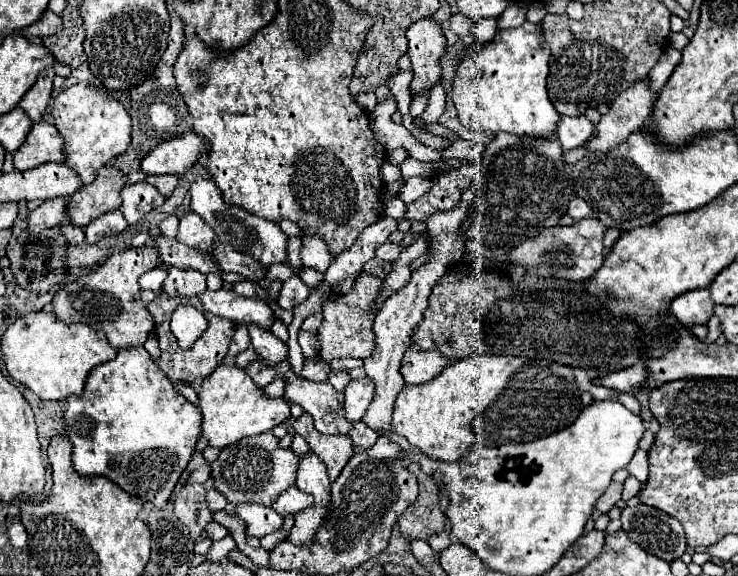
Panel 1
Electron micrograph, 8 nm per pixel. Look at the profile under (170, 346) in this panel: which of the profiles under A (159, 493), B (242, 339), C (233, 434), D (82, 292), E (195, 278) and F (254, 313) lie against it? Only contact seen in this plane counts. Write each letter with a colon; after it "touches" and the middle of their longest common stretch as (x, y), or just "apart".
A: touches (164, 372)
B: touches (230, 342)
C: touches (214, 370)
D: touches (151, 316)
E: touches (171, 296)
F: touches (224, 317)

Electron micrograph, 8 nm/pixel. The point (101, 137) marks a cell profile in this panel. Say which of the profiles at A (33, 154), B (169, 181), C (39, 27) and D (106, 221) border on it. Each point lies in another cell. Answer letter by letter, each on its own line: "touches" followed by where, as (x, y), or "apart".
A: touches (61, 136)
B: apart
C: apart
D: apart

